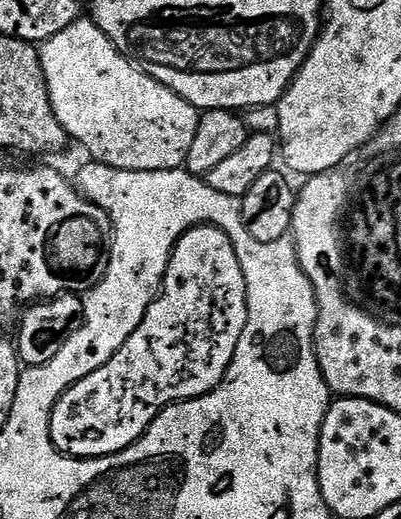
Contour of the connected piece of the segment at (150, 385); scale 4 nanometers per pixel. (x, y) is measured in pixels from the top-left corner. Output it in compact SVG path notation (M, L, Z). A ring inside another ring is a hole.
M195 226L189 230L182 239L174 245L174 251L170 254L170 263L166 269L166 275L162 281L162 293L154 299L154 302L146 309L144 320L128 336L128 340L119 350L110 357L107 362L96 372L84 376L84 380L75 382L62 394L61 409L66 409L66 419L62 422L62 438L70 442L68 453L71 458L103 458L109 454L119 454L124 448L128 448L156 420L161 410L174 405L175 402L185 402L187 398L198 398L201 394L208 394L221 384L230 369L230 361L236 352L236 344L240 344L240 336L244 332L244 324L248 320L248 308L246 307L246 285L244 284L244 272L240 268L240 260L236 256L236 248L232 248L232 239L222 230L214 226Z

